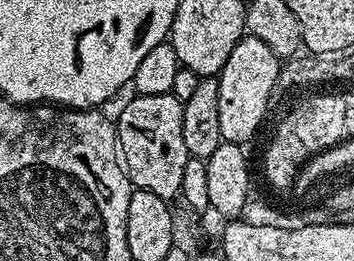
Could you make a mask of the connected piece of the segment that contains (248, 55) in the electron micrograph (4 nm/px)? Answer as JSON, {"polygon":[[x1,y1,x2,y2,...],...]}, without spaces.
{"polygon":[[245,36,234,44,230,60,220,69,216,78,218,84,218,128,220,137,226,142,248,144,248,141,260,130,264,117,268,114,268,101,276,90,276,81,280,75,281,59,270,50,262,40]]}

